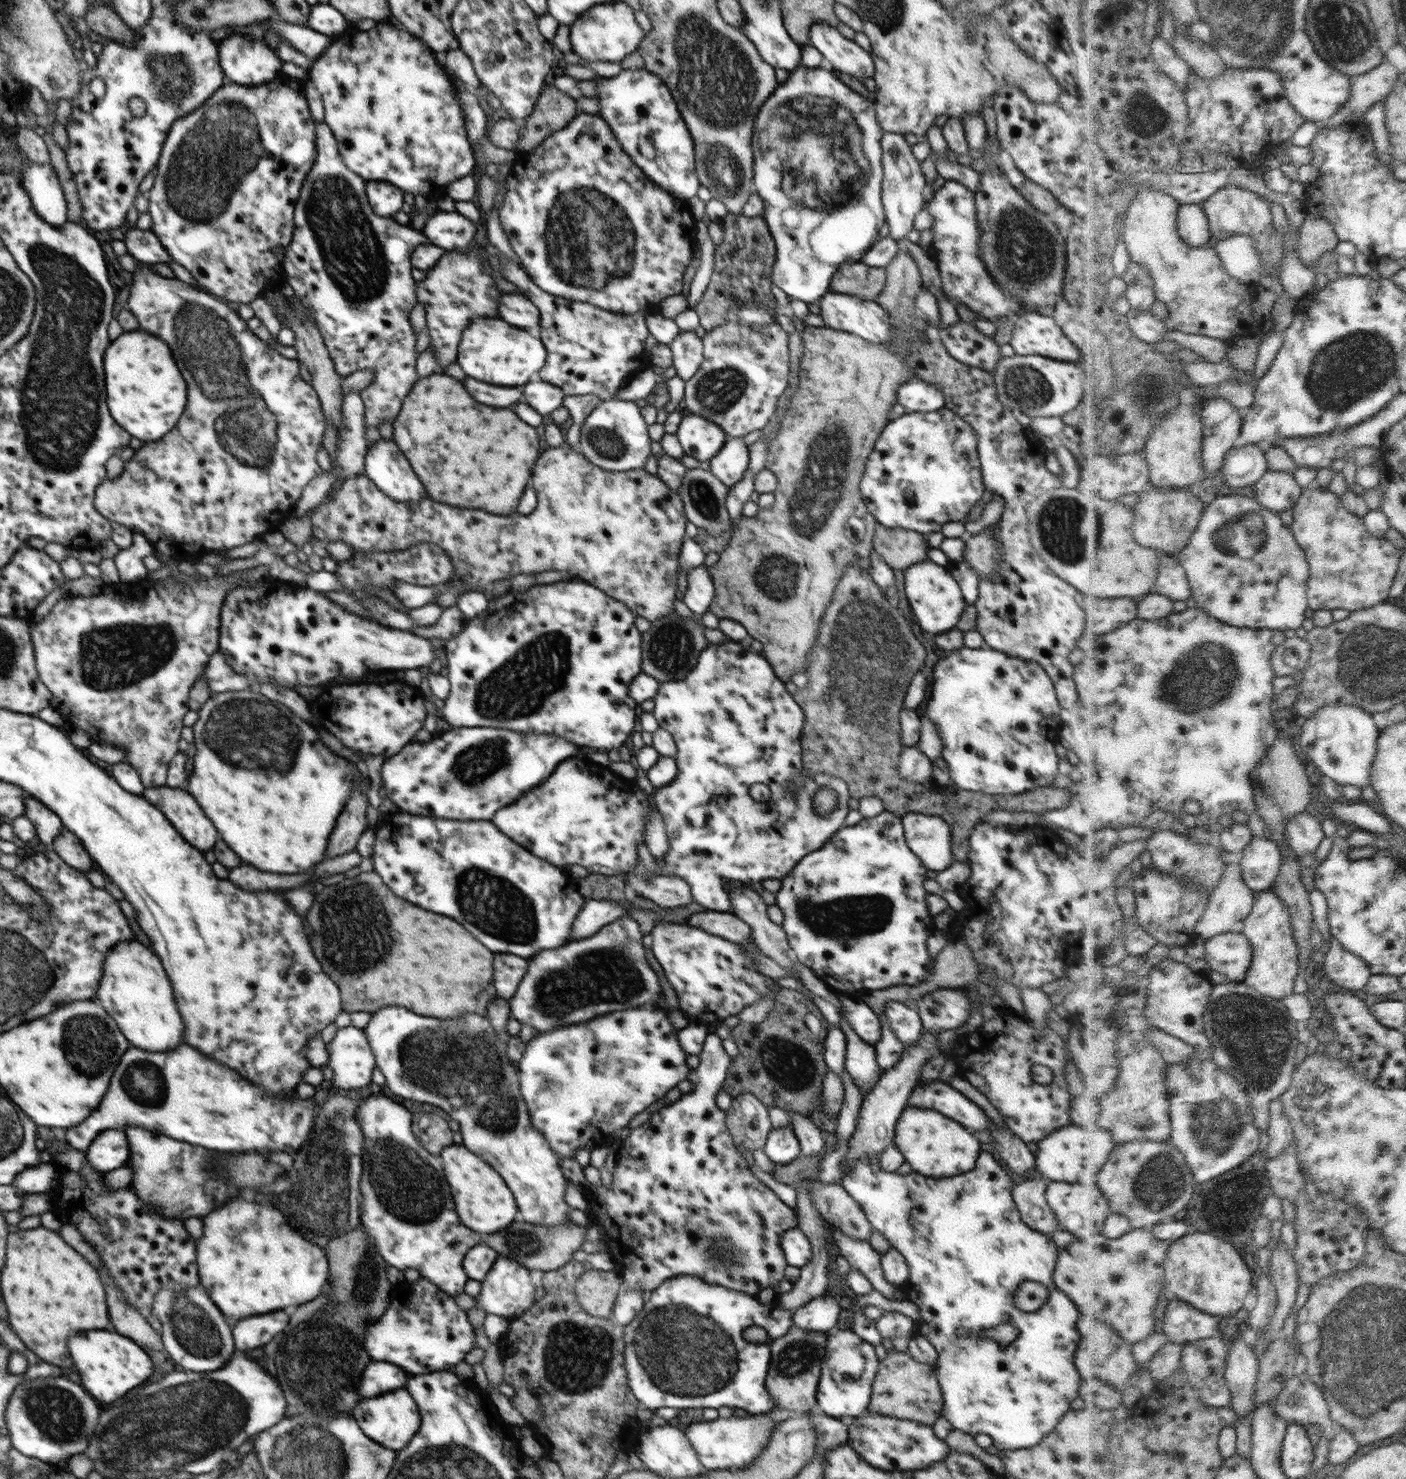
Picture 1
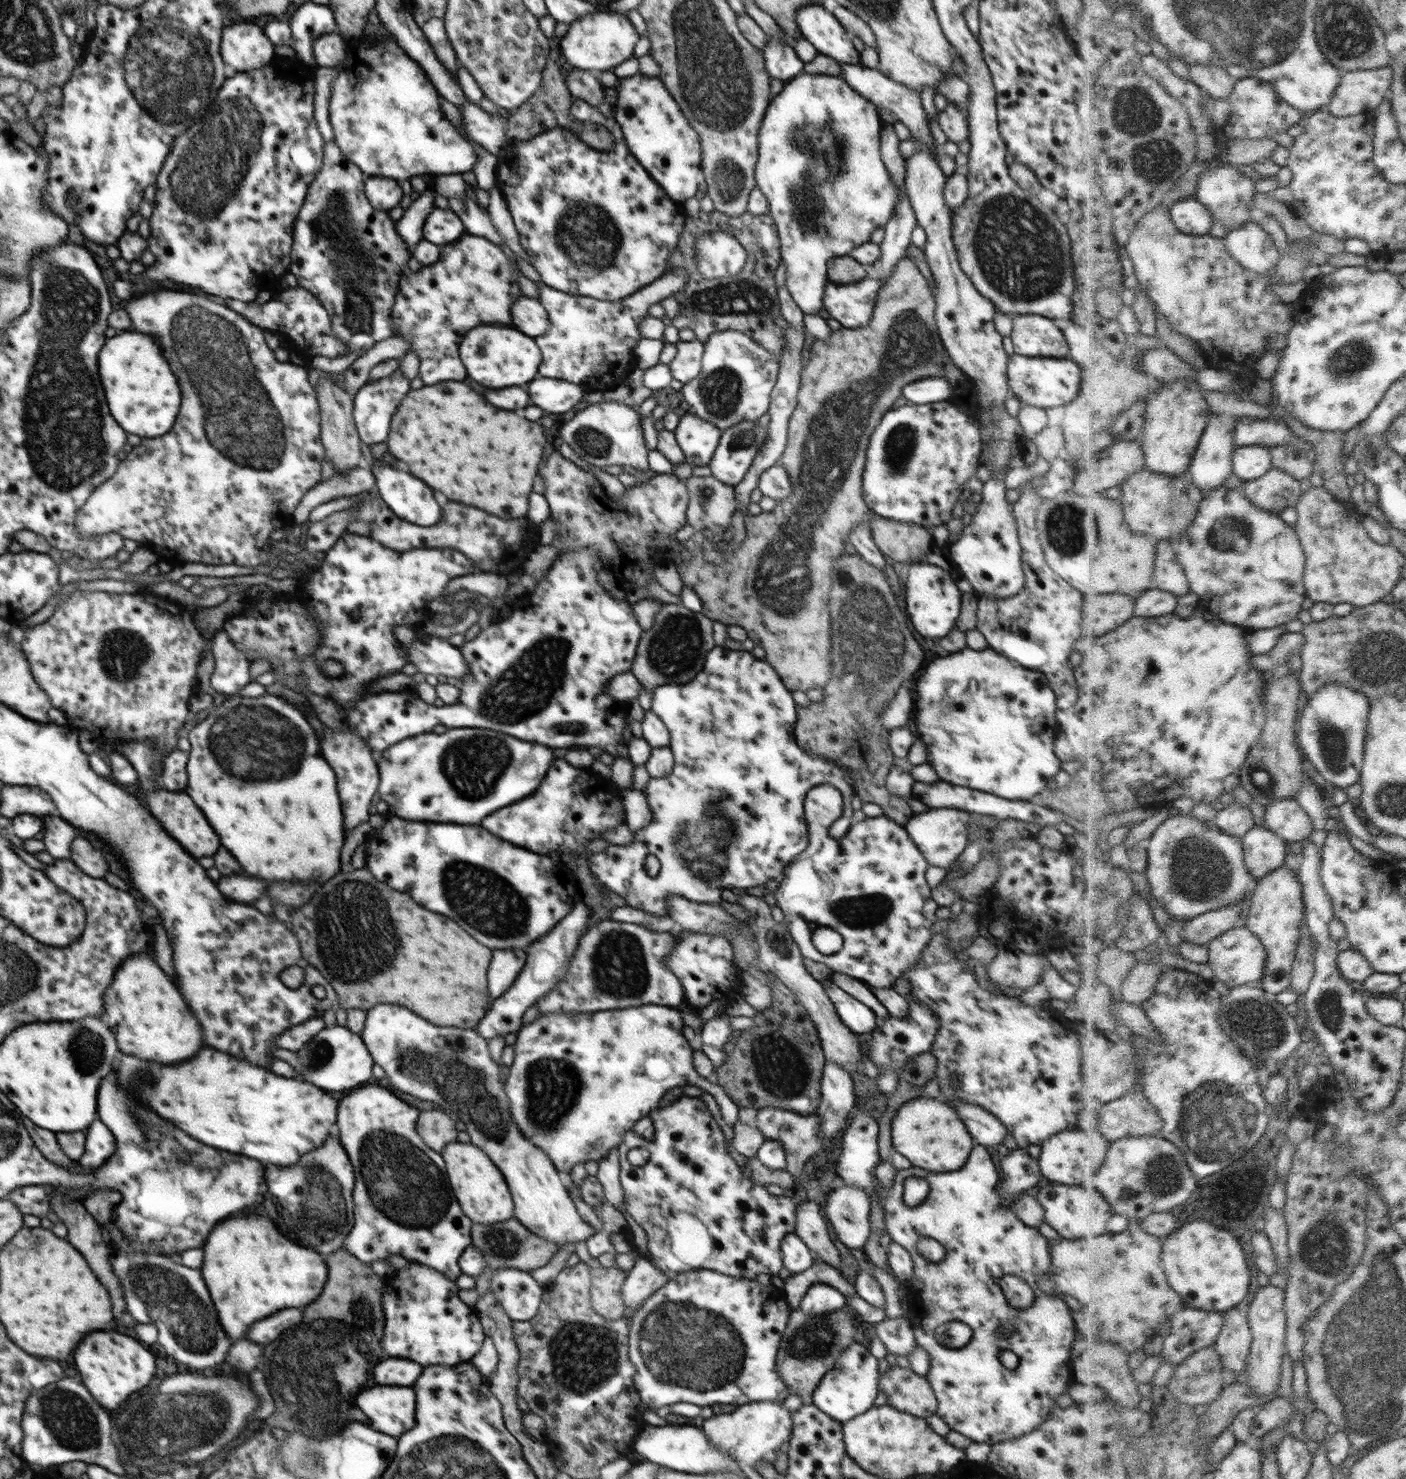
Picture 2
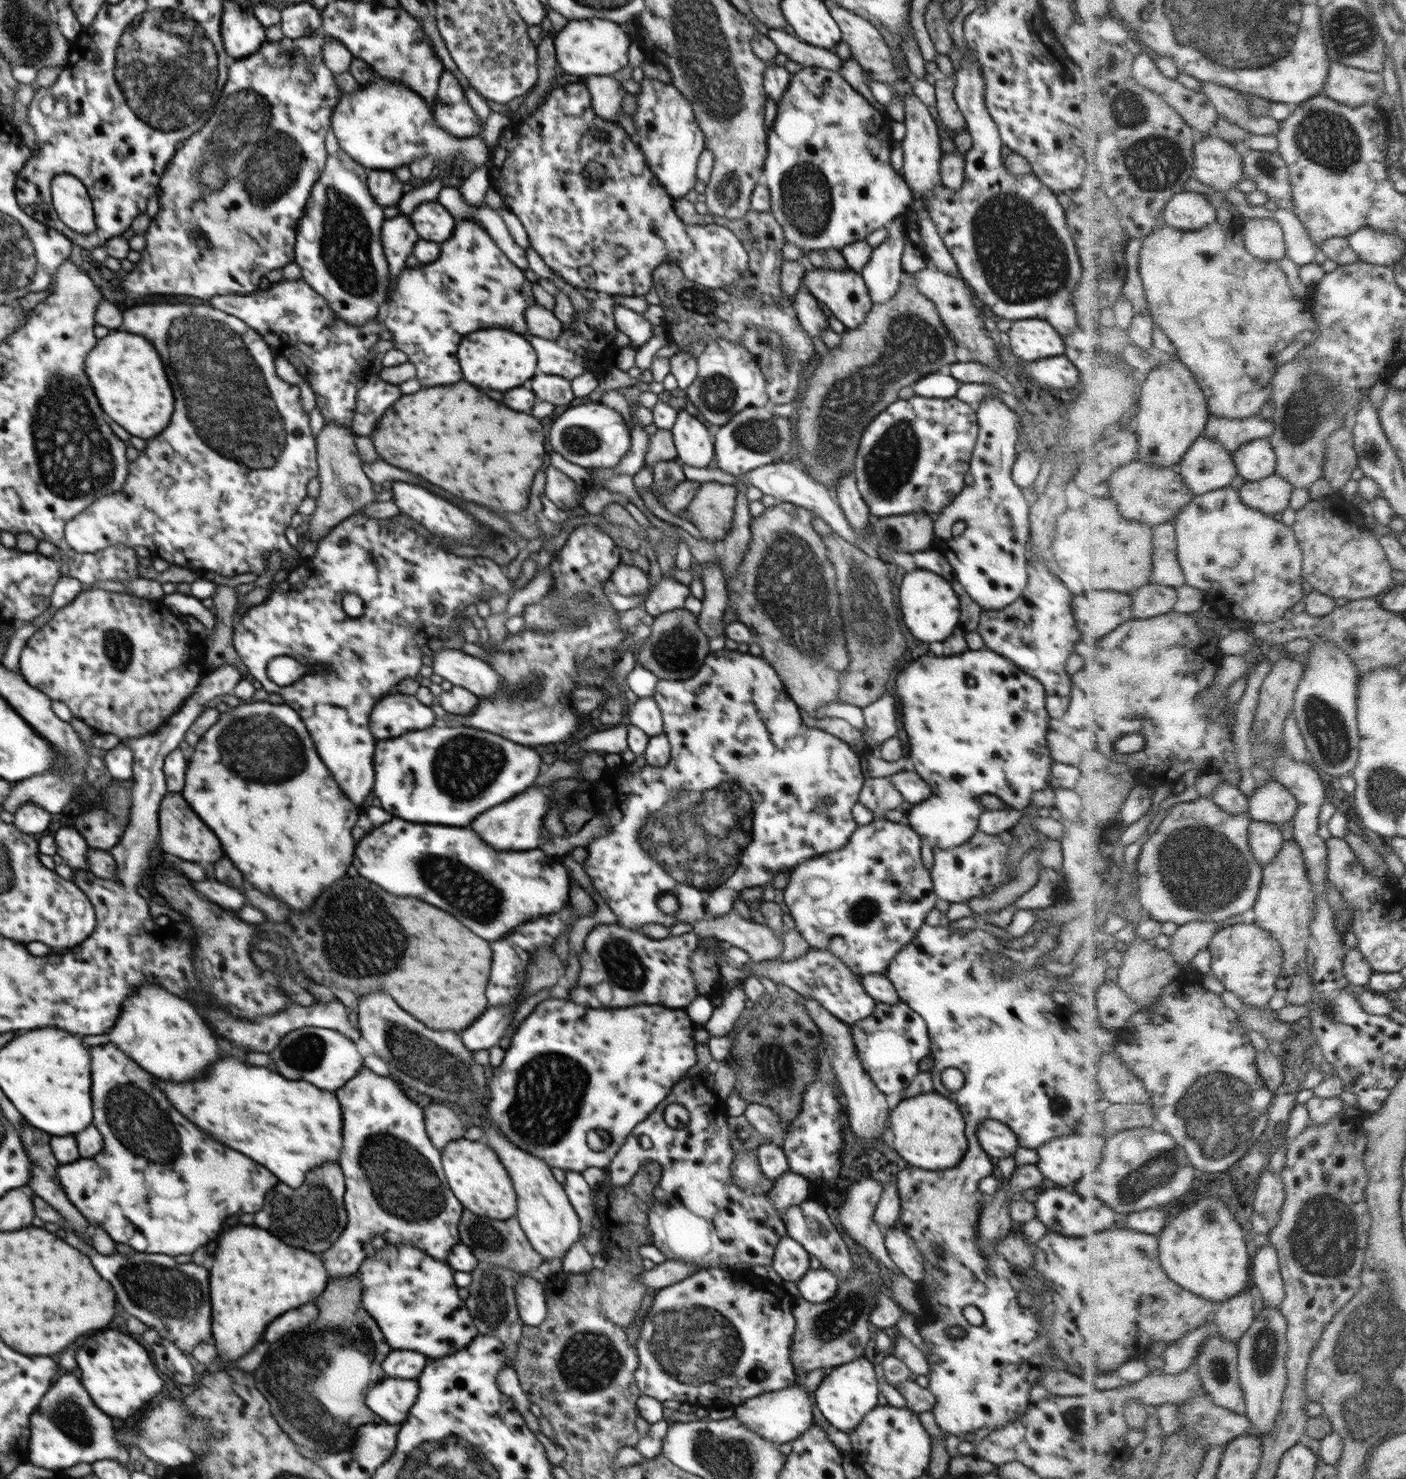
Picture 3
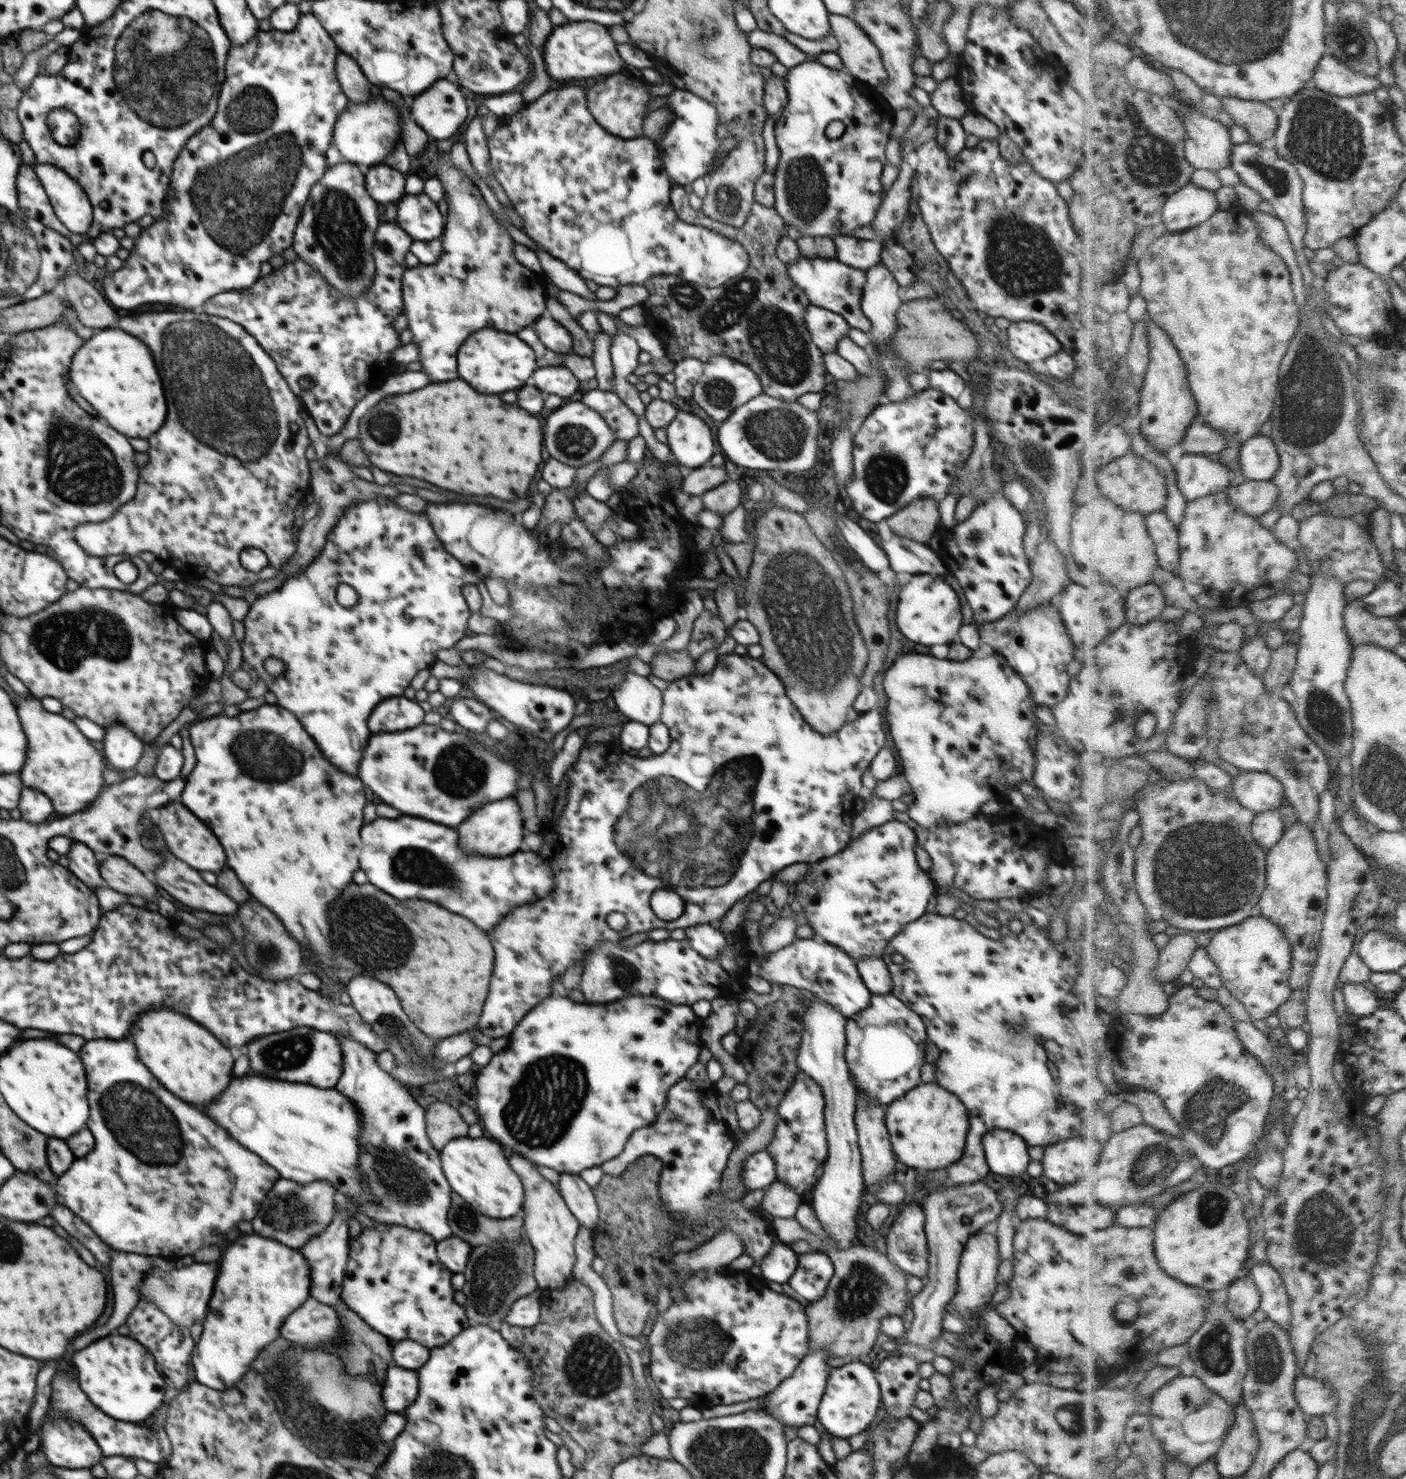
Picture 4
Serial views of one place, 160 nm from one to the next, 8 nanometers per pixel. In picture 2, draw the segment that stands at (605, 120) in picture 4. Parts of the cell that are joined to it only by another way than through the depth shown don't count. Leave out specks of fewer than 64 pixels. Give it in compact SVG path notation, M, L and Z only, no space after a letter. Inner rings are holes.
M576 68L566 69L565 84L571 96L598 107L606 102L605 90L596 75L590 71Z

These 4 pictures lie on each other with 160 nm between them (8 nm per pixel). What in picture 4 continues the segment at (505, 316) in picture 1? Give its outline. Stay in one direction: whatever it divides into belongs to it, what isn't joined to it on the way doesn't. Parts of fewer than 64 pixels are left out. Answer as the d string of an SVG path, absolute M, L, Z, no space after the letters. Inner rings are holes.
M544 314L538 317L530 327L532 336L538 334L538 342L544 343L548 350L564 354L572 353L573 338L571 333L550 315Z

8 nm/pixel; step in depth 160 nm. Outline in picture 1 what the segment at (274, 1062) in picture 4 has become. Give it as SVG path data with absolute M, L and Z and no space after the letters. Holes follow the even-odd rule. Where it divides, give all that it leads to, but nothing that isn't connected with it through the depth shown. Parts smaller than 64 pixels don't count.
M352 1025L338 1029L332 1042L326 1045L326 1050L329 1054L328 1066L334 1071L334 1080L330 1082L333 1090L362 1088L372 1080L377 1066L363 1029Z

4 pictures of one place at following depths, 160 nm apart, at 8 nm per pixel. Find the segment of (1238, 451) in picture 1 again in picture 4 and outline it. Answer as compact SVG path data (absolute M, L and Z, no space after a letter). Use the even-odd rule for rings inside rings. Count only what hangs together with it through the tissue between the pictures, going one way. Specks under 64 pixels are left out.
M1256 435L1240 450L1244 476L1252 480L1273 480L1281 467L1281 454L1272 436Z

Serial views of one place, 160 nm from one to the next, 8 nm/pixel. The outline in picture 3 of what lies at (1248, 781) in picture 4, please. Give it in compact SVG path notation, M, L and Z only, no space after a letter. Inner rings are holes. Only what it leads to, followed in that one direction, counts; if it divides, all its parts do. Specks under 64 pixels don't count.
M1277 779L1262 783L1252 795L1250 813L1253 819L1284 826L1299 814L1299 800L1290 788Z

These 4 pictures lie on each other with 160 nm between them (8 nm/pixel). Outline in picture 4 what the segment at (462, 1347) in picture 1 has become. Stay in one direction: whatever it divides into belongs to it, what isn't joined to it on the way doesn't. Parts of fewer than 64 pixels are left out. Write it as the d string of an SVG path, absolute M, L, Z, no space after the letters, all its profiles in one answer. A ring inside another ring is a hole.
M372 1220L373 1229L363 1229L356 1239L349 1240L350 1253L345 1266L341 1298L368 1326L387 1336L392 1342L413 1340L432 1349L456 1338L468 1323L466 1307L455 1301L450 1272L437 1258L437 1242L425 1232L396 1224Z

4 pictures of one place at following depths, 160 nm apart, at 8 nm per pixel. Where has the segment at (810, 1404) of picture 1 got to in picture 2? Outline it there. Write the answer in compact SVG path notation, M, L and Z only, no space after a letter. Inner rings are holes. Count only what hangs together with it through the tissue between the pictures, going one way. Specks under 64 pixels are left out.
M801 1308L792 1309L776 1355L776 1372L791 1394L797 1394L803 1405L813 1403L813 1394L822 1377L831 1369L841 1352L854 1340L858 1323L856 1313L841 1308L826 1314L804 1314Z

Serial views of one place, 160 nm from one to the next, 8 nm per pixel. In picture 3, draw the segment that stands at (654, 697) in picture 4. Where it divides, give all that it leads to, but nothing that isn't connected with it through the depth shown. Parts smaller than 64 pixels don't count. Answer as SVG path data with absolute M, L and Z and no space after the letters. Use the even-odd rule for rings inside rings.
M652 696L640 698L628 709L630 724L643 730L649 737L663 733L663 718Z

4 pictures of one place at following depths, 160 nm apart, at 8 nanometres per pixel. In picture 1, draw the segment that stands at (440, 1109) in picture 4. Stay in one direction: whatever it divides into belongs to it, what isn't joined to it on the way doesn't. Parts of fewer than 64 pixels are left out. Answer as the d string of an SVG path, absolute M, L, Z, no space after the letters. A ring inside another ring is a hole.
M414 1114L411 1127L417 1141L434 1156L438 1156L448 1144L454 1144L448 1122L436 1114Z

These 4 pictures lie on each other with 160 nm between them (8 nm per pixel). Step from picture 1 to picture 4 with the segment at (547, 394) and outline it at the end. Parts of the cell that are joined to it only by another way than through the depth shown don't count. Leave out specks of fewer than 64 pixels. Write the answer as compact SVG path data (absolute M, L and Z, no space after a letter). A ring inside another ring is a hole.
M556 366L556 368L538 368L532 374L534 386L548 392L548 394L557 394L562 398L572 396L579 386L579 380L565 366Z

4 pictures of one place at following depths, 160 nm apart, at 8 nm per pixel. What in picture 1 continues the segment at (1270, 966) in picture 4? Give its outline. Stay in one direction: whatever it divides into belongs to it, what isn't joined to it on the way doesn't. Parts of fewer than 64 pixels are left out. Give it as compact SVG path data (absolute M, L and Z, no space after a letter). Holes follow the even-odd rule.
M1240 928L1208 939L1207 959L1213 970L1222 972L1230 981L1246 981L1255 959L1255 948Z

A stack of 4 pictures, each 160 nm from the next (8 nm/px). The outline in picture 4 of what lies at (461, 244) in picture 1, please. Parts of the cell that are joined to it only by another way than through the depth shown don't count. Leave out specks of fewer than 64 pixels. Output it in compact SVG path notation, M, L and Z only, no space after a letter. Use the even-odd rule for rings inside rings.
M423 191L416 196L408 194L398 200L398 212L395 219L413 240L430 241L441 238L445 224L442 214L435 203Z

